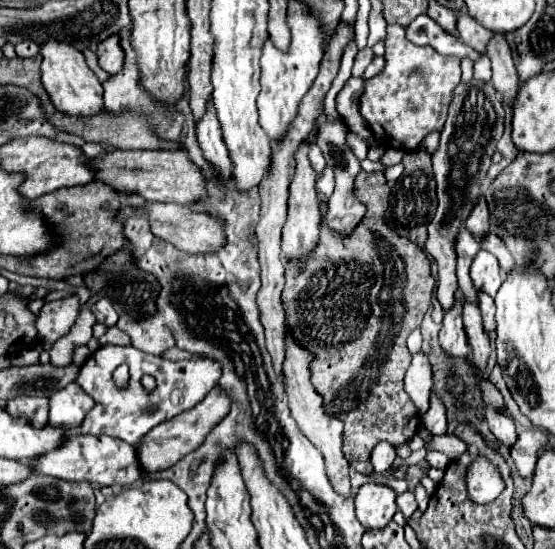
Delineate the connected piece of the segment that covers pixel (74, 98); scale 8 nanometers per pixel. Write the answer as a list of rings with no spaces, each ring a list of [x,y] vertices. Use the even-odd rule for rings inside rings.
[[[48,41],[42,49],[40,55],[44,57],[42,61],[42,85],[46,93],[50,95],[52,105],[56,111],[64,115],[74,115],[74,117],[94,117],[102,113],[104,109],[104,89],[94,75],[94,71],[86,65],[84,55],[70,47],[68,43],[58,43],[58,41]]]

